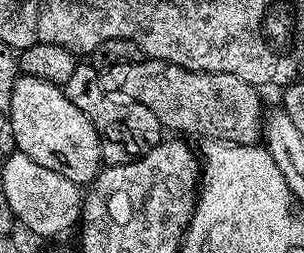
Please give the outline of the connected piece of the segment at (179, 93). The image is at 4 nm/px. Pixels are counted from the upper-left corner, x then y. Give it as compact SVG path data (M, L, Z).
M143 58L137 64L108 69L103 80L110 89L118 88L113 90L124 99L147 106L147 110L159 118L162 129L169 131L170 128L173 131L170 133L186 132L189 136L206 136L209 142L227 144L257 144L262 135L263 120L259 115L262 108L261 100L257 97L258 89L235 74L196 72L171 62Z

